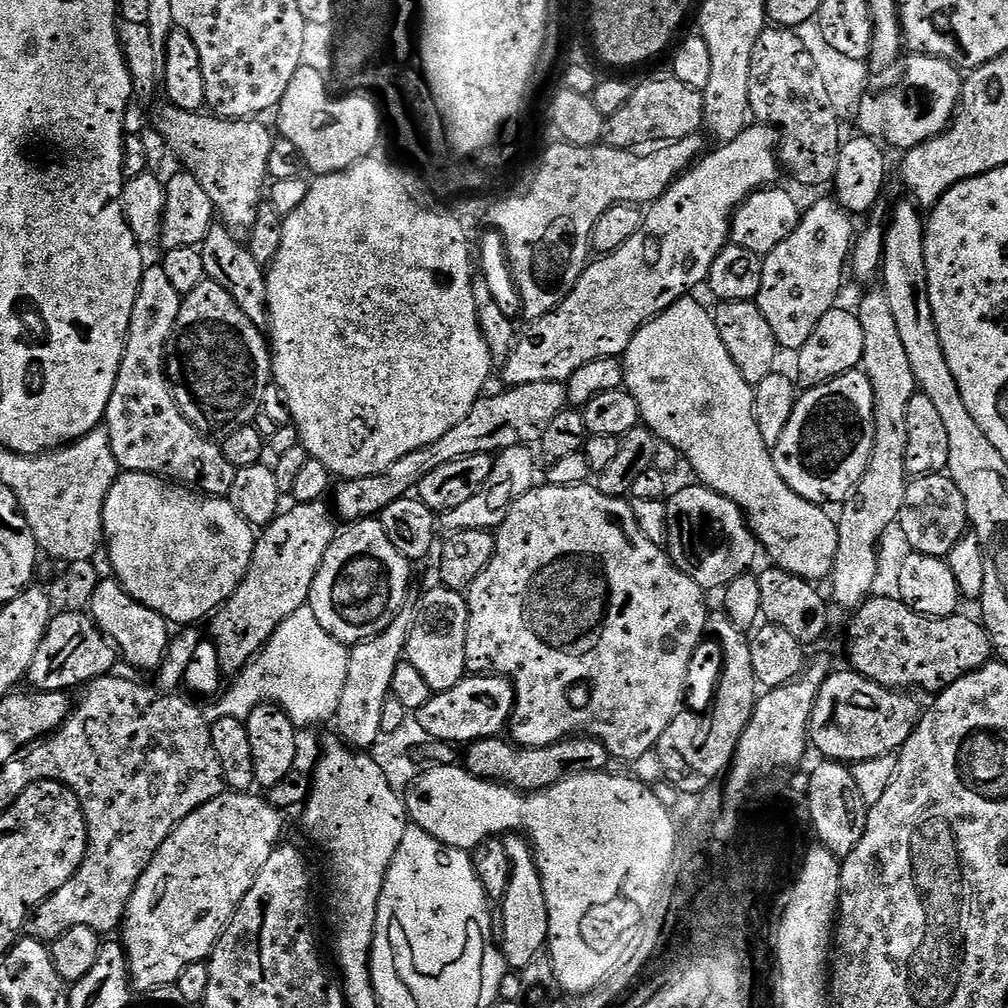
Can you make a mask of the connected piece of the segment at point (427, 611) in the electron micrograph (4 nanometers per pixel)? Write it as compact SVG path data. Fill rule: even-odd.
M443 586L427 592L422 600L420 614L415 617L405 648L406 658L417 667L433 693L445 692L465 679L466 634L469 626L467 597L457 589Z

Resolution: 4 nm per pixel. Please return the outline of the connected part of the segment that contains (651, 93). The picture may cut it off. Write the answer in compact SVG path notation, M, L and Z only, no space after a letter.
M671 74L652 76L649 80L644 80L641 84L637 83L635 87L633 87L626 106L621 106L618 109L618 114L607 117L606 144L607 147L610 148L640 150L645 146L669 144L670 142L681 140L687 136L695 136L704 127L704 93L701 89L686 86L686 82L678 82L678 78Z

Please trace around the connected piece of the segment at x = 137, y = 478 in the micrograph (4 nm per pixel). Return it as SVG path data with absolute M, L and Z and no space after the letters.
M121 471L112 481L104 499L104 544L106 552L108 548L108 560L112 563L111 575L120 581L120 584L139 604L154 610L172 626L192 626L197 623L195 620L200 620L203 616L205 618L211 617L217 608L223 606L236 593L238 586L243 582L244 576L248 572L252 555L256 549L256 538L257 533L252 525L246 522L246 518L242 518L242 514L238 514L238 510L234 510L234 506L227 498L198 498L195 491L145 472Z

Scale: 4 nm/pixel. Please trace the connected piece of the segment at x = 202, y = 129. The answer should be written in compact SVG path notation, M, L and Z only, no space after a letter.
M167 102L161 104L161 108L156 112L156 132L164 139L165 146L168 147L182 163L184 163L181 164L183 171L190 173L194 178L198 178L198 182L202 188L206 190L206 194L210 196L210 202L213 203L215 208L215 215L220 217L227 227L233 230L241 230L240 228L243 228L243 230L251 229L254 226L255 219L258 215L260 203L265 199L266 185L270 180L268 175L268 163L270 162L270 150L272 149L274 132L272 133L271 130L263 124L263 119L260 118L249 118L247 120L221 120L220 117L215 114L207 114L208 116L204 116L205 114L201 114L200 112L191 112L190 110L175 108L174 105Z

